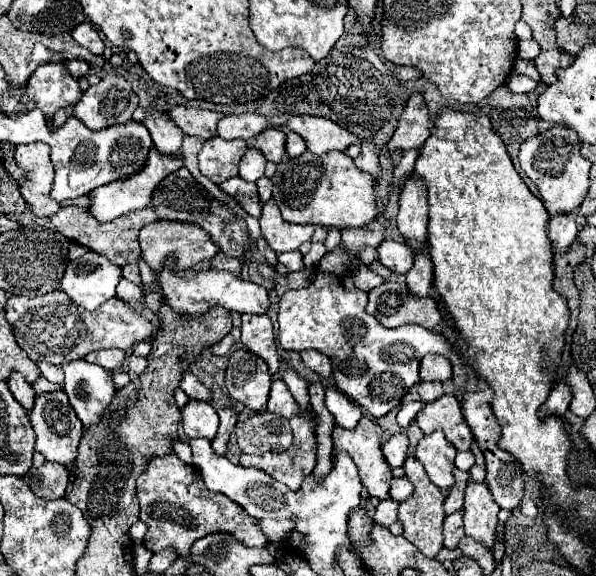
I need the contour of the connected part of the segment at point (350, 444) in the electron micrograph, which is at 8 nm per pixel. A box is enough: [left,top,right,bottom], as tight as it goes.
[332,417,392,501]

